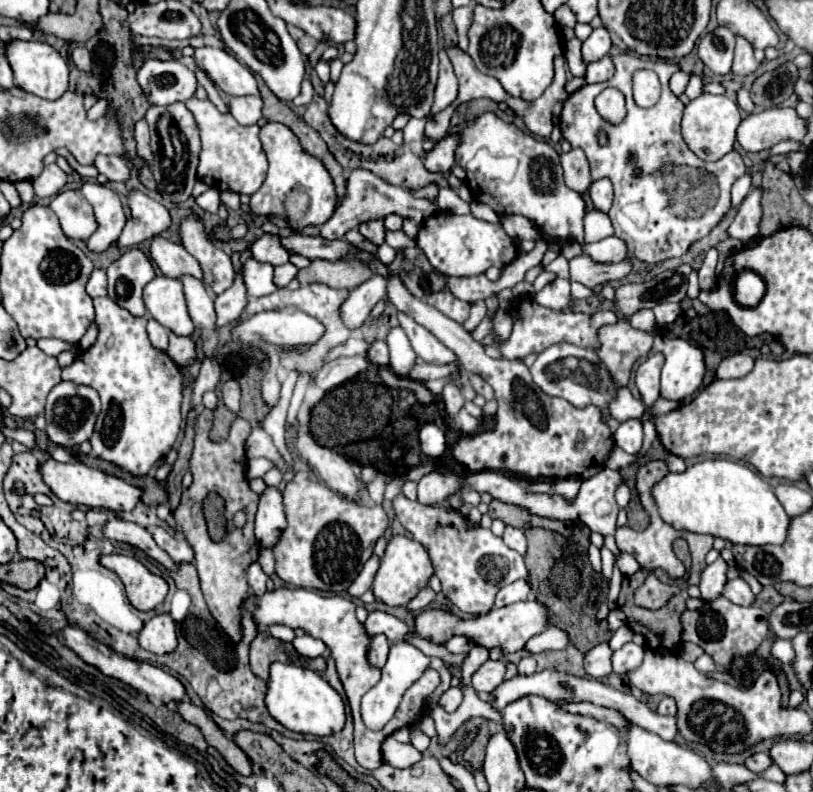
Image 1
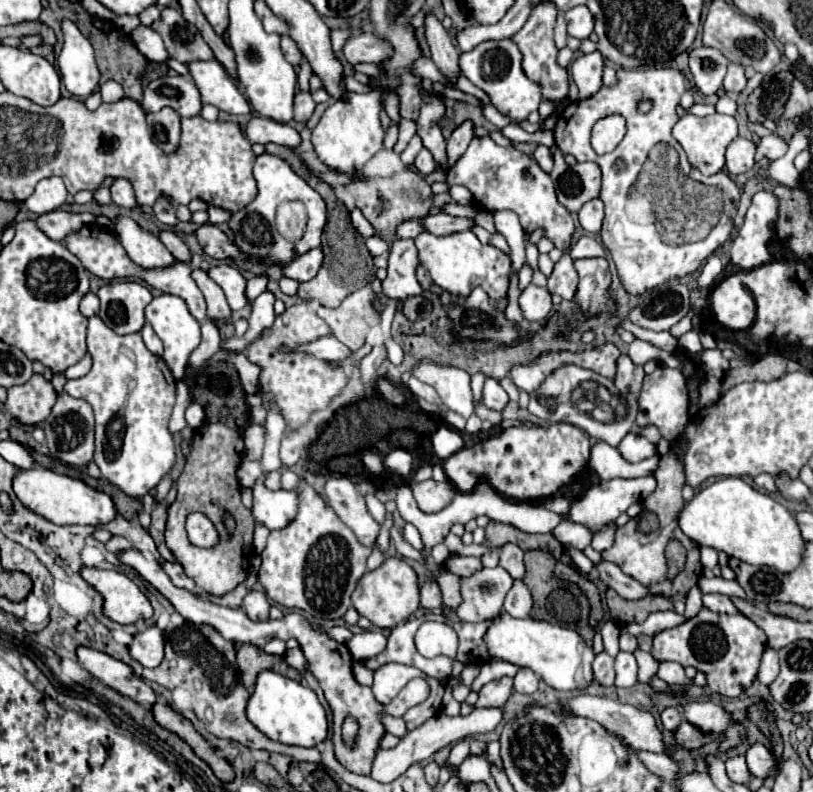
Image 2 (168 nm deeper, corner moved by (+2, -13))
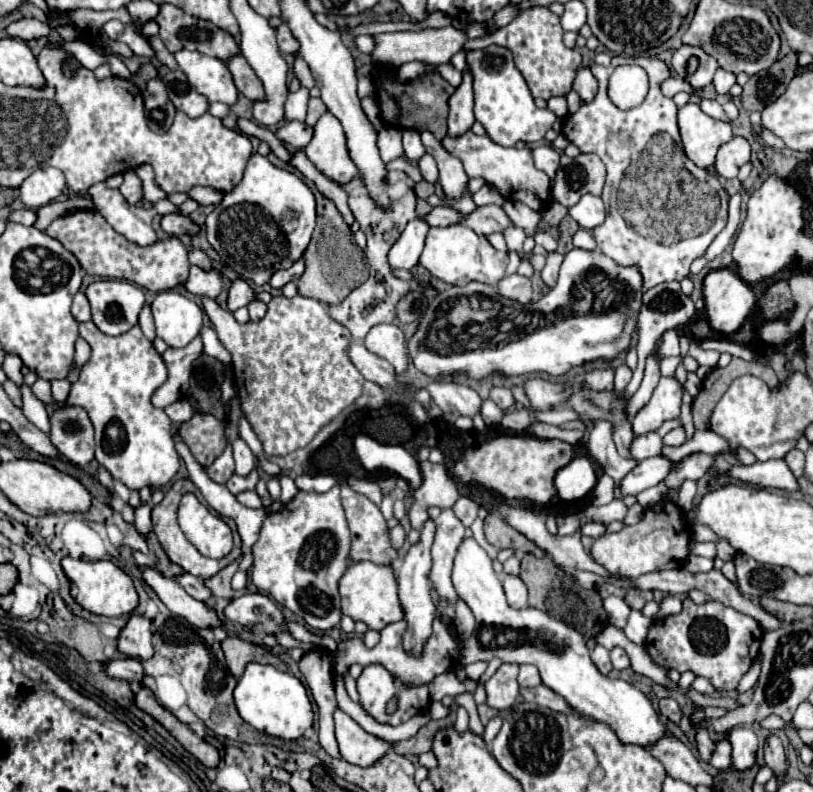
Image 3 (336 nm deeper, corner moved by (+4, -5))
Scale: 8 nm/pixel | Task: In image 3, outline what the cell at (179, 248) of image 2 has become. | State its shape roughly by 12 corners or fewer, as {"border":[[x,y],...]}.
{"border":[[190,249],[190,265],[210,267],[208,255],[200,249]]}

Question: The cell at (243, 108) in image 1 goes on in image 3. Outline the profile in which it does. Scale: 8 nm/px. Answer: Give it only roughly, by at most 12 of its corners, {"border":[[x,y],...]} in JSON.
{"border":[[300,121],[280,123],[276,137],[292,147],[306,147],[312,127]]}

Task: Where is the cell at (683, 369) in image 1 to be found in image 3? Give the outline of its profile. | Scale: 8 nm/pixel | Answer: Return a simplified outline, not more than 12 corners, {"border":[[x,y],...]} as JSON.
{"border":[[660,377],[652,399],[632,419],[634,435],[678,419],[682,385]]}

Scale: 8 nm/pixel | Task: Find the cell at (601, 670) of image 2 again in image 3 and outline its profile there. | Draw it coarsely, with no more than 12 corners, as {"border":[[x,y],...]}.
{"border":[[602,645],[592,651],[592,661],[602,675],[612,671],[610,651]]}

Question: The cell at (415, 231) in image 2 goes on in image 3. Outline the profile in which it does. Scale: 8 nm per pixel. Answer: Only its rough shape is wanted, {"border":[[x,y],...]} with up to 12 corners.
{"border":[[434,207],[424,217],[428,225],[454,225],[462,213]]}

